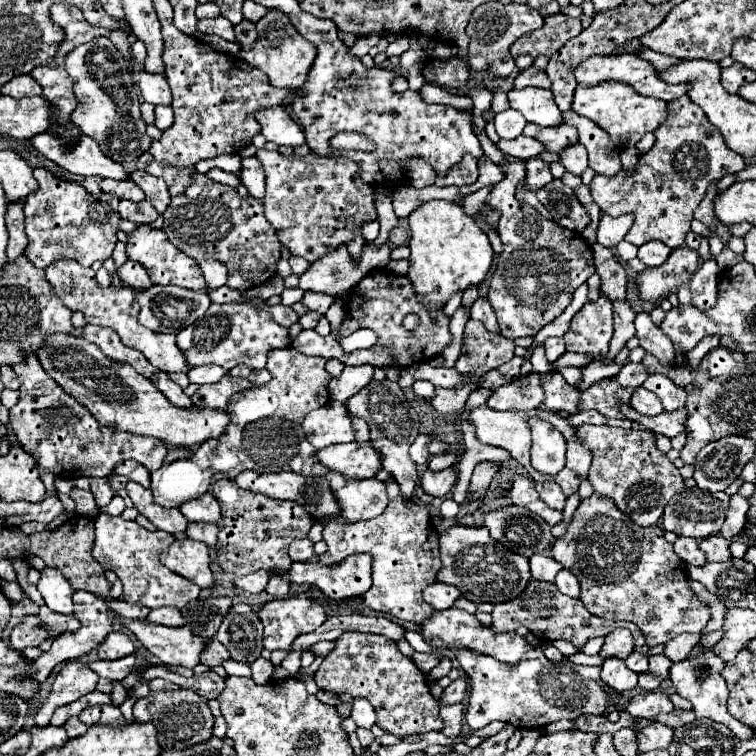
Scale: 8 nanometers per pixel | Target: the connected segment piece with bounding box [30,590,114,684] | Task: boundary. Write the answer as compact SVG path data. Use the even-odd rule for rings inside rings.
M84 590L74 592L72 600L74 600L74 616L80 620L82 628L76 630L76 632L62 632L62 634L54 640L54 644L52 644L52 648L50 648L48 652L42 652L40 658L36 658L36 660L30 662L30 678L32 678L32 680L38 680L38 684L42 684L42 682L50 676L50 672L54 670L56 664L60 664L60 662L64 662L64 660L74 660L74 658L78 658L78 656L90 652L90 650L96 648L96 646L110 634L110 630L112 630L114 612L106 606L106 600L102 600L102 598L98 598L98 596L90 594L90 592L84 592Z

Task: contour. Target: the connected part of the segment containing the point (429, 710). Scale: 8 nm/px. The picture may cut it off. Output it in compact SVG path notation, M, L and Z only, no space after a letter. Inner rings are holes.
M360 632L342 634L336 648L320 664L314 680L322 690L336 694L348 692L350 696L370 700L376 710L376 724L394 736L412 736L444 728L438 716L440 704L432 698L424 674L398 650L396 642L386 640L386 636Z

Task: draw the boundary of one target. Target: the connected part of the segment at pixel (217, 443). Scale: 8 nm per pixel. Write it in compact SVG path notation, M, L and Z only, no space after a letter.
M294 348L270 352L266 368L272 374L272 380L264 386L252 386L252 388L238 392L230 398L230 402L224 410L230 416L230 424L226 426L222 436L206 440L190 460L176 460L168 466L164 464L162 468L158 468L150 474L150 490L154 494L154 502L158 502L164 508L180 508L180 504L206 494L212 484L214 474L226 476L226 478L236 478L244 470L256 470L256 472L292 470L292 472L304 474L304 476L324 476L328 472L328 468L324 464L320 464L320 460L316 458L316 448L306 440L306 436L302 432L304 416L314 408L326 406L326 402L330 400L330 394L328 394L330 374L326 372L324 364L326 364L326 360L322 360L318 356L306 356Z

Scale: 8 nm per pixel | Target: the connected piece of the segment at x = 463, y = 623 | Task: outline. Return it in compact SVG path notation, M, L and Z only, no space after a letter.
M448 608L448 610L438 610L434 612L428 620L424 620L420 624L422 628L422 636L426 642L430 642L432 648L448 648L448 650L460 650L460 648L468 648L474 650L478 654L488 654L494 656L500 662L506 664L516 664L532 646L518 636L516 632L502 632L496 636L496 632L492 632L490 626L482 626L474 614L468 614L464 610L458 608Z

